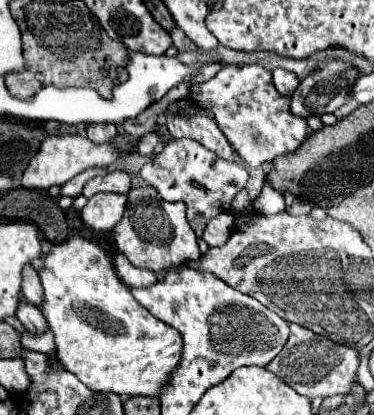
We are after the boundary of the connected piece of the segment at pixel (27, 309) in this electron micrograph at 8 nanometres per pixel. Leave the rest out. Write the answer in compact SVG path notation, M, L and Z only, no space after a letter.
M20 302L20 306L16 308L16 318L24 324L24 328L28 332L46 332L48 330L48 322L44 320L42 312L38 306L32 306L30 302Z

